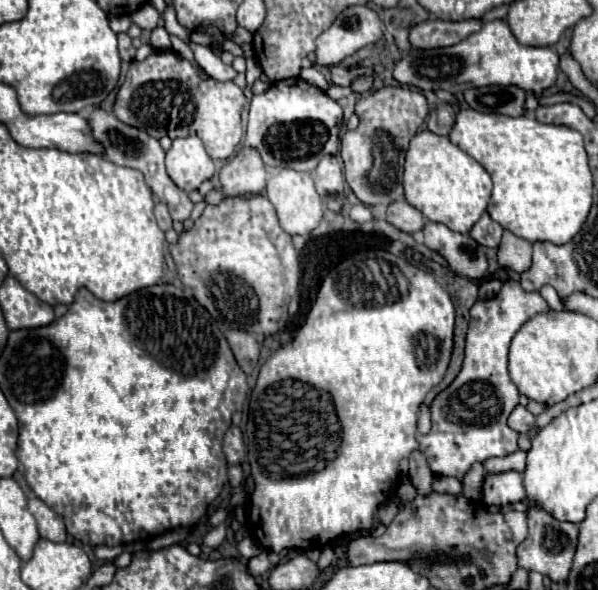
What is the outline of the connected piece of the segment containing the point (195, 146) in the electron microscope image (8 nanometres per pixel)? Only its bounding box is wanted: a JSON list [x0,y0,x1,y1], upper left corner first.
[165,136,215,192]

